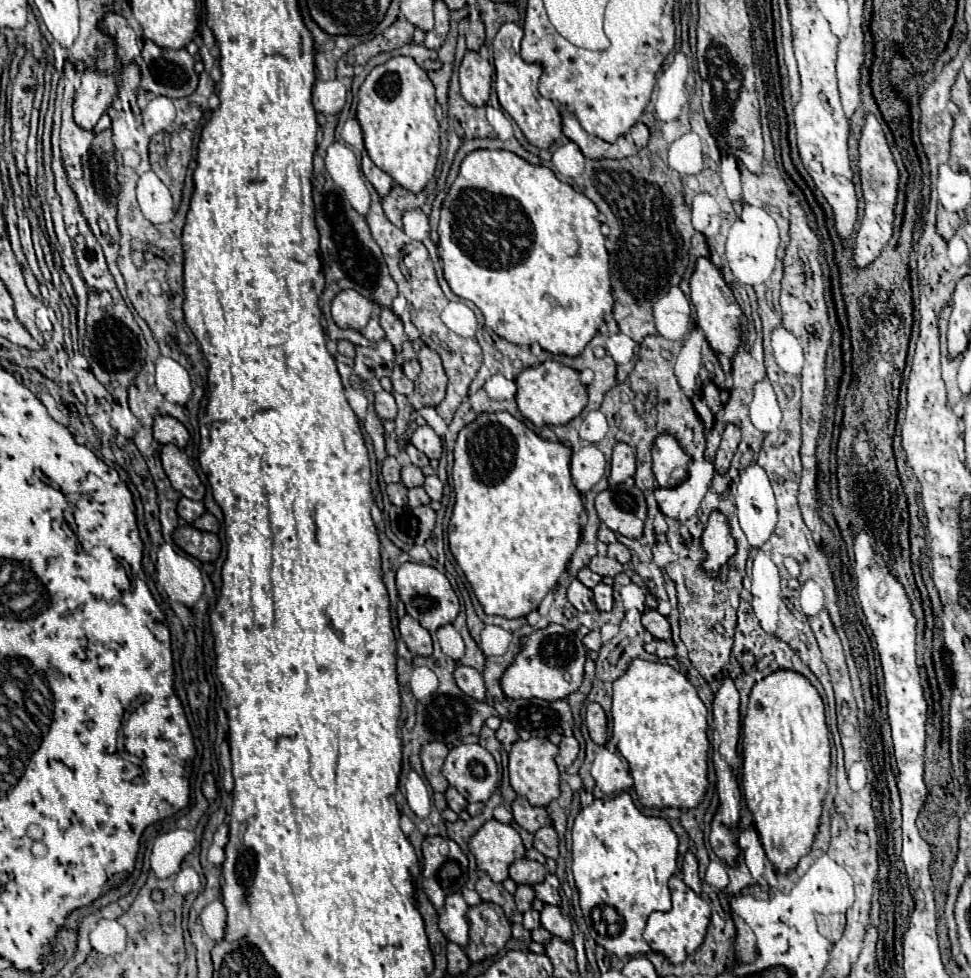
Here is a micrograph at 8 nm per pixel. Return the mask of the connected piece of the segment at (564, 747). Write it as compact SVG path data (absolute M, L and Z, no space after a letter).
M562 737L562 741L560 741L558 747L560 747L560 753L558 753L556 761L558 761L558 767L564 769L564 767L572 765L572 761L578 755L578 741L574 737Z

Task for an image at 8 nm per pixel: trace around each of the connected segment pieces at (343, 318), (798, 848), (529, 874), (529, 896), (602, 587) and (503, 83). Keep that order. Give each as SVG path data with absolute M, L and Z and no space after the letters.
M354 289L340 291L332 301L332 319L338 327L362 331L370 319L374 303Z
M776 669L752 687L742 737L742 789L746 805L754 817L754 827L762 847L776 871L786 873L810 851L818 831L822 799L828 791L830 733L824 723L824 703L810 679L792 669Z
M518 859L510 865L510 877L516 881L516 883L538 883L542 881L546 875L546 869L542 863L538 861L530 861L530 859Z
M518 885L516 887L516 905L518 905L518 911L528 911L532 907L532 901L534 901L534 889L530 885Z
M598 583L598 585L592 589L592 593L594 593L596 607L598 607L600 611L610 611L610 609L612 609L614 599L612 599L612 587L610 587L610 585Z
M504 23L494 39L494 67L496 67L496 93L500 105L508 111L508 115L518 123L526 139L536 147L550 147L552 141L560 139L562 135L562 123L560 123L560 111L558 107L540 95L538 91L538 79L542 75L540 63L526 63L520 57L520 41L524 37L522 27L516 23Z

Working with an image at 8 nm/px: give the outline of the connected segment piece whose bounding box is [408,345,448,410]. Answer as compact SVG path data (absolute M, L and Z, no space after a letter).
M422 347L418 351L418 361L422 365L422 371L416 379L416 391L422 395L422 397L409 396L411 406L415 410L420 410L424 407L436 407L442 399L444 399L444 391L446 391L446 373L442 369L442 361L440 361L440 355L430 349L430 347Z

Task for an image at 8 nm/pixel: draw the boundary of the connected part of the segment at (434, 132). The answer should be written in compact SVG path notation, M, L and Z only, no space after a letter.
M396 55L370 71L358 91L356 117L364 131L370 159L412 193L420 193L434 177L440 153L440 127L434 117L434 85L408 55Z

